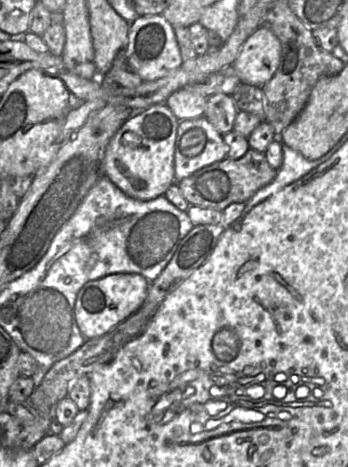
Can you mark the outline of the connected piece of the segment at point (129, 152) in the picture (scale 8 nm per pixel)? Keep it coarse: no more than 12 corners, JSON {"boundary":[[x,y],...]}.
{"boundary":[[166,104],[127,119],[104,175],[148,201],[175,183],[178,118]]}

